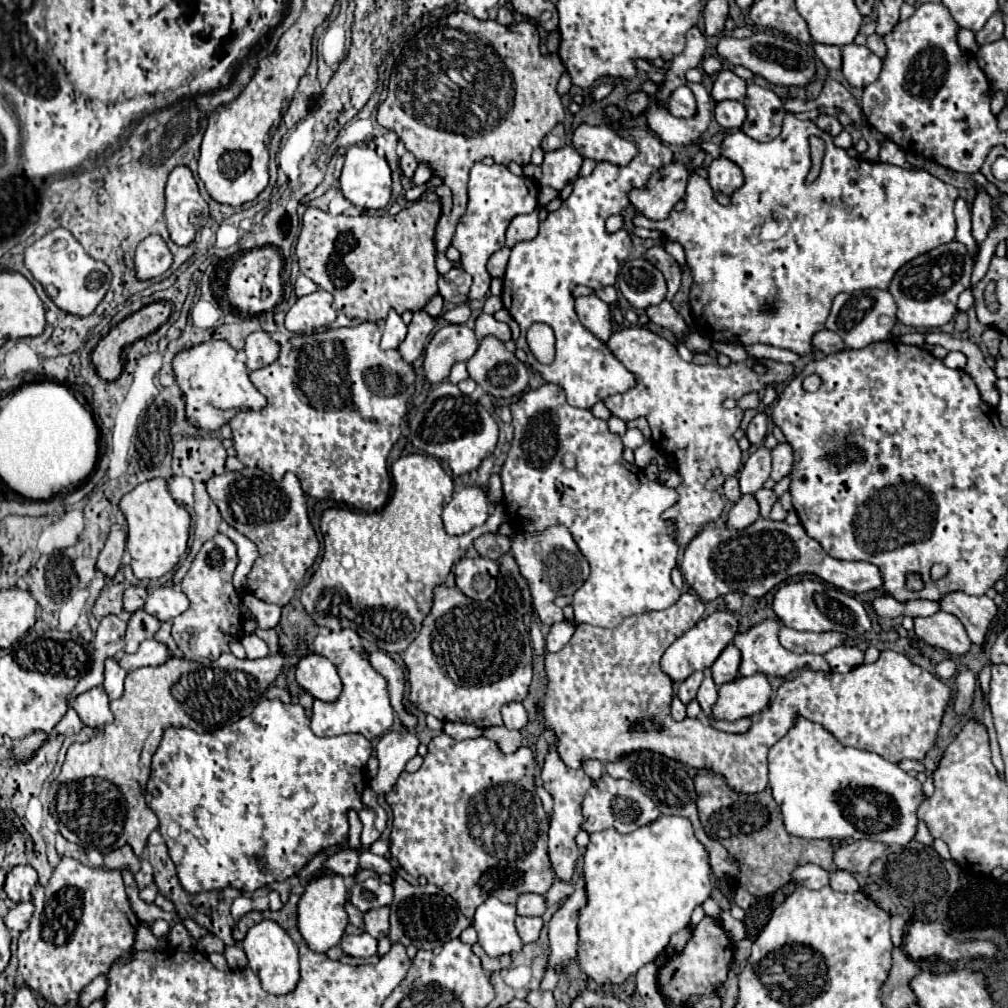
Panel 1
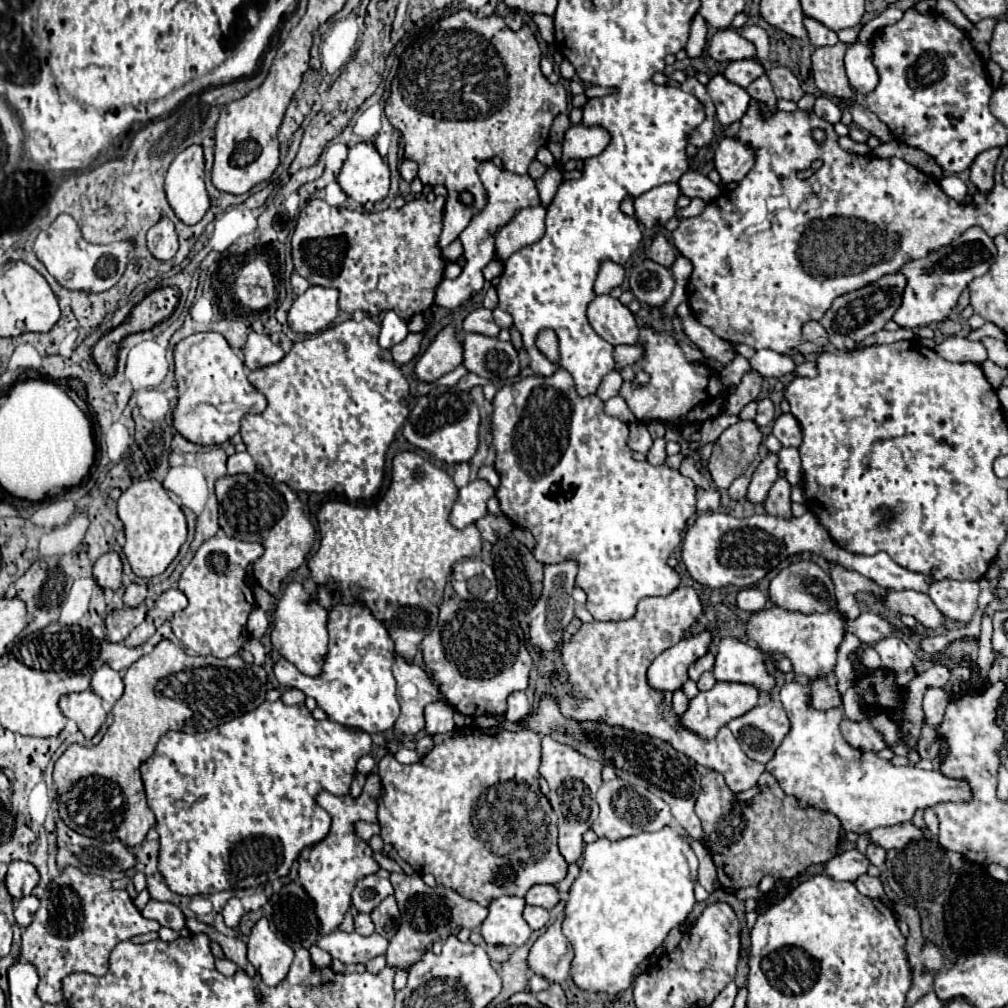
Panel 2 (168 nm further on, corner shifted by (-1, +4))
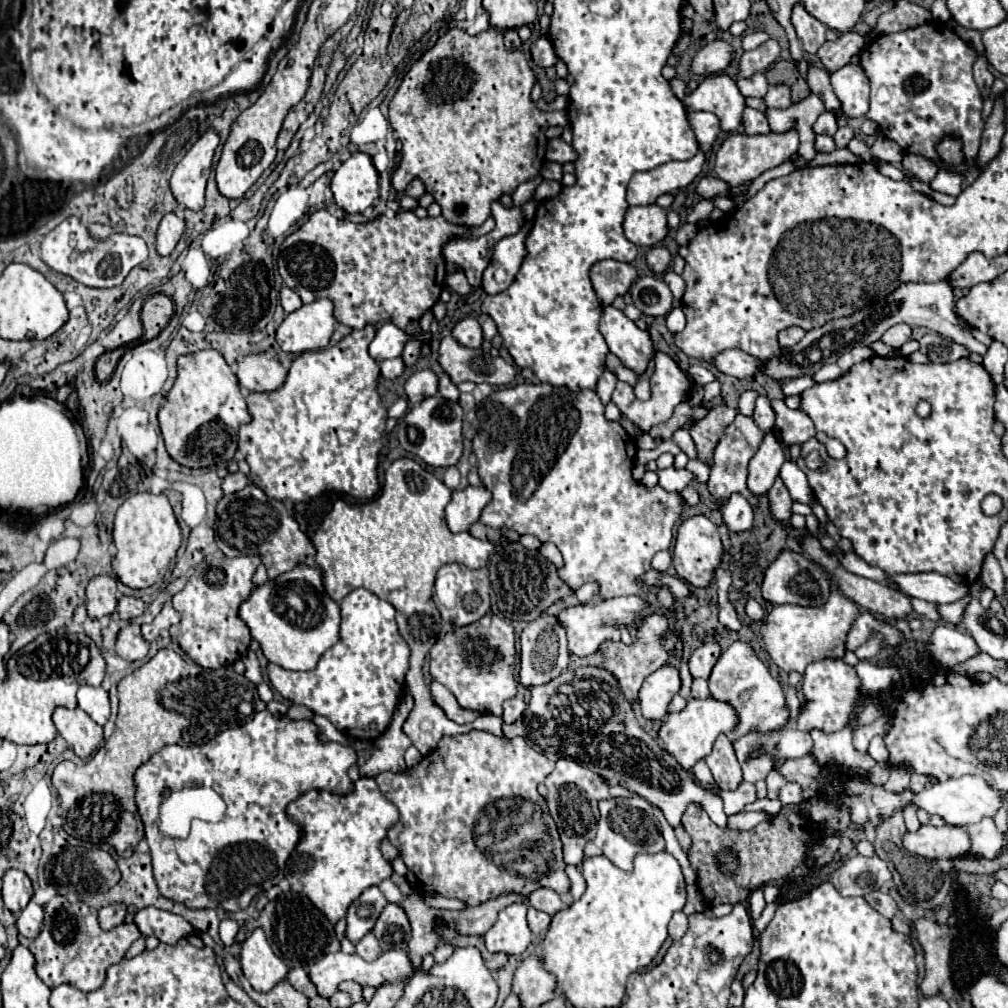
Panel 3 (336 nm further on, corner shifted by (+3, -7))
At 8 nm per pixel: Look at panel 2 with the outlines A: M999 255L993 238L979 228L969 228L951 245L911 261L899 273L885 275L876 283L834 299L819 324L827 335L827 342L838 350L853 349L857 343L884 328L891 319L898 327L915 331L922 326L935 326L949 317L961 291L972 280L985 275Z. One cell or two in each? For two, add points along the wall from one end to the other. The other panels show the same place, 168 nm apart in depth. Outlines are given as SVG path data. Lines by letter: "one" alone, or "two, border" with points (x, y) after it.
A: two, border (899, 271), (905, 277), (906, 284), (902, 292), (901, 303), (893, 314), (893, 318)

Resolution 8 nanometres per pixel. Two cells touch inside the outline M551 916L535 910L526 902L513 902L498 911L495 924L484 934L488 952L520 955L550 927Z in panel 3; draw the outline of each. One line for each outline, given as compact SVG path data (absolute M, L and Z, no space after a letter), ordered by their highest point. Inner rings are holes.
M516 901L498 911L495 924L483 937L488 952L520 955L535 942L527 923L527 908L526 902Z
M529 906L527 908L527 923L534 939L541 939L550 927L551 916Z

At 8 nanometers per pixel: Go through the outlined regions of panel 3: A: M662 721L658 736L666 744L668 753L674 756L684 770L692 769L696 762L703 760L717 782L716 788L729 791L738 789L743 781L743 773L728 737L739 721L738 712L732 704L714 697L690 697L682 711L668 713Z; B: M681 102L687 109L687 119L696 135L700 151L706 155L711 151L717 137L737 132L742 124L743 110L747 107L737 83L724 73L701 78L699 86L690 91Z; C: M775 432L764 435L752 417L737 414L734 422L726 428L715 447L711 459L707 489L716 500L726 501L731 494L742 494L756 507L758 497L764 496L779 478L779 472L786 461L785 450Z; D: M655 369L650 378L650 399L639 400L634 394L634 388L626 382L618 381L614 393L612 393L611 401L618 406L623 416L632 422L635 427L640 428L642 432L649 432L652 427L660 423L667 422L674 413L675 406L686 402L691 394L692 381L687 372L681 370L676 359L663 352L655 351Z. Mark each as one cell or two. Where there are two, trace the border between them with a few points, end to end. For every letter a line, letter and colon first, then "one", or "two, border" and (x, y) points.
A: two, border (727, 736), (721, 733), (715, 739), (712, 750), (702, 759)
B: two, border (687, 111), (689, 109), (704, 109), (711, 112), (717, 118), (718, 128), (722, 134)
C: two, border (764, 435), (747, 466), (746, 486), (757, 497)
D: one

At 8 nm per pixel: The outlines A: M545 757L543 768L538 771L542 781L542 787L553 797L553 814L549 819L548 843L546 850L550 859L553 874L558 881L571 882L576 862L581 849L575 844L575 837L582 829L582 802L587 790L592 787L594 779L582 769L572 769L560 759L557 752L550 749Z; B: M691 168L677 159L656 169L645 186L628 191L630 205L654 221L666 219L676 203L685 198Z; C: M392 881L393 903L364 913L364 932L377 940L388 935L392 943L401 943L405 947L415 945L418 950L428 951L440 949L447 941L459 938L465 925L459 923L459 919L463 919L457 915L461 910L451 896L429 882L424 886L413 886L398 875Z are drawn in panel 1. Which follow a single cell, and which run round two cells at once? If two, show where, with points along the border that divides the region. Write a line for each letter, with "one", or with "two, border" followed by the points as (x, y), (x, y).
A: one
B: one
C: two, border (390, 906), (389, 920), (388, 934)

